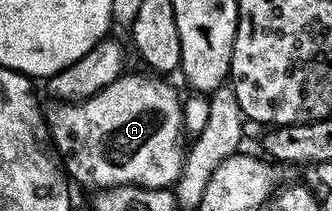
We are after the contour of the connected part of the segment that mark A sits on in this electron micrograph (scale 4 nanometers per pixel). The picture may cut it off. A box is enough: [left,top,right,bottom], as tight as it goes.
[44,73,186,189]

